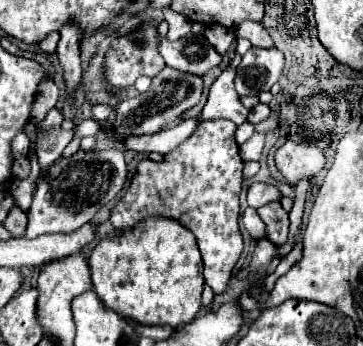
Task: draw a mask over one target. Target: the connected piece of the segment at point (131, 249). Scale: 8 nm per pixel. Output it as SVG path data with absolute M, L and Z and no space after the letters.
M149 216L131 230L113 230L89 256L95 294L117 314L139 324L167 324L179 328L201 308L203 260L195 236L181 222Z

